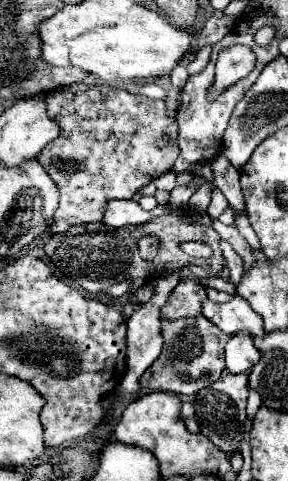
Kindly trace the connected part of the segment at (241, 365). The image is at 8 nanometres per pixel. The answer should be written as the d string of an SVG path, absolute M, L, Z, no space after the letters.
M235 332L225 346L227 368L229 372L249 372L251 366L259 360L259 350L253 344L253 336L249 332Z

